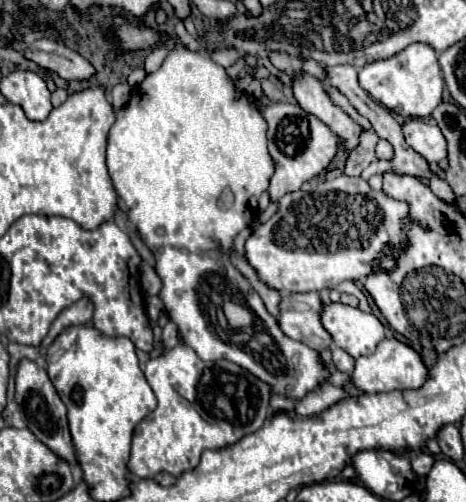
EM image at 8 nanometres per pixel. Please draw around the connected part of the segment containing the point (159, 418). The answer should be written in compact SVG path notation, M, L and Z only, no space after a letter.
M183 343L165 355L151 357L145 377L159 405L135 427L129 459L129 471L135 477L151 479L161 471L179 477L199 465L203 451L229 447L261 429L267 419L271 389L265 381L225 359L205 363Z

